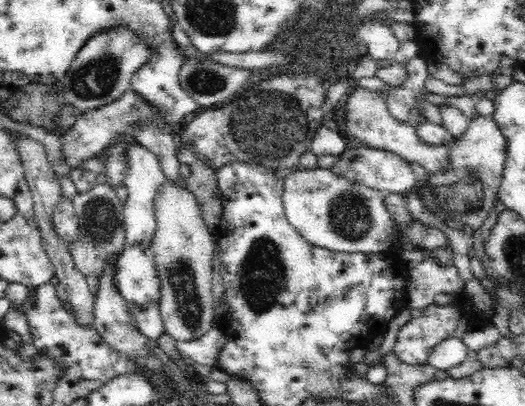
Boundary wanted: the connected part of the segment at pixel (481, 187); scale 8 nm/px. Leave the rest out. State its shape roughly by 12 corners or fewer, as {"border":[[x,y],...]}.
{"border":[[493,117],[453,138],[448,167],[414,193],[472,238],[494,208],[507,157]]}

